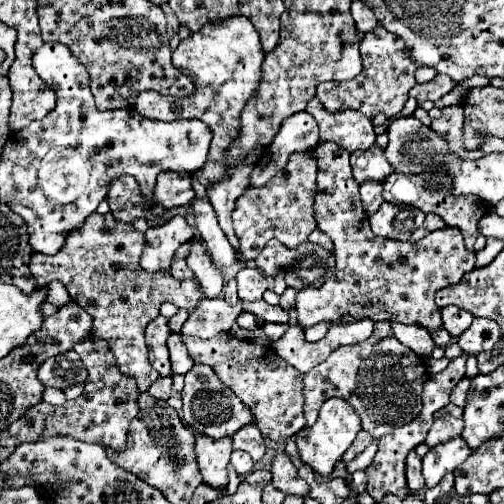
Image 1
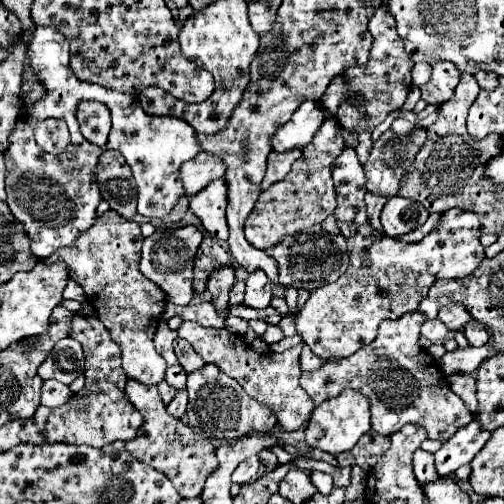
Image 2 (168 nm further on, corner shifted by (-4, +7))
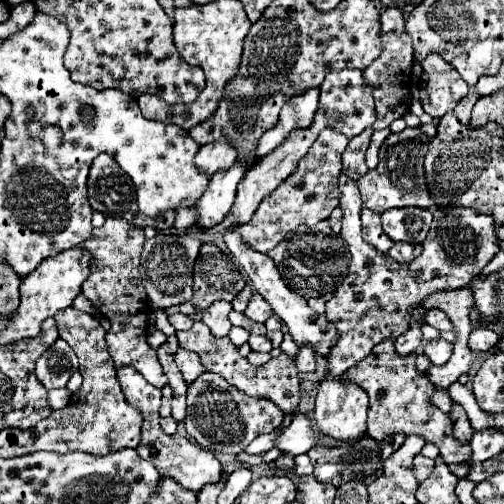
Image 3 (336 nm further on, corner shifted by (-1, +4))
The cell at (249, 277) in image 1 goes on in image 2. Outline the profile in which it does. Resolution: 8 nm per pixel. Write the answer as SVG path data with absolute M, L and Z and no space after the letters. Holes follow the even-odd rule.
M261 269L249 273L245 287L245 305L251 305L255 309L265 309L269 301L271 301L271 283L267 281L267 275Z

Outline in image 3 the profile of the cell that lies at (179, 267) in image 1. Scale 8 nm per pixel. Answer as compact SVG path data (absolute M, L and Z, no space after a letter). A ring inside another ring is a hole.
M204 244L194 268L194 296L190 302L176 306L176 312L192 316L196 310L206 310L216 300L232 302L244 286L246 278L236 268L234 260L216 244Z

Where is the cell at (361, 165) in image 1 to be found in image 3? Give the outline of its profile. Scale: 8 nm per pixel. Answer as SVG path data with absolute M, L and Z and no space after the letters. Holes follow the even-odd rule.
M406 128L398 134L390 134L380 148L380 164L374 170L368 170L360 180L358 188L362 194L362 208L372 212L386 212L392 208L432 208L434 200L428 188L424 174L424 156L428 152L430 138L420 128Z

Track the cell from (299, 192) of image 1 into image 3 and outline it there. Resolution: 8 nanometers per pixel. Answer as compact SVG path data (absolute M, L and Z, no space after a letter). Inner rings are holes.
M326 128L320 132L318 140L312 144L308 154L300 160L296 172L276 188L270 196L266 196L252 220L244 226L240 226L240 236L246 240L246 244L258 252L268 252L272 250L278 242L284 240L284 236L294 230L294 226L308 224L314 226L320 220L326 220L332 210L338 206L340 200L340 190L338 190L338 176L342 172L342 162L340 156L348 144L348 138L332 128Z

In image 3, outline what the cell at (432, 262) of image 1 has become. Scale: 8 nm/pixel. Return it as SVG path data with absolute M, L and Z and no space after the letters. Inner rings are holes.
M340 174L340 208L344 210L342 238L348 244L351 254L346 280L338 286L336 296L326 304L326 316L340 332L338 344L330 350L328 358L316 354L318 368L316 376L340 376L356 362L368 356L368 352L386 338L396 338L408 332L410 312L422 302L424 296L434 292L450 292L464 288L480 270L490 262L490 258L500 250L498 236L494 232L494 220L488 214L476 210L458 208L454 214L442 216L442 238L428 236L424 242L424 252L410 264L398 264L388 254L376 252L368 246L360 234L360 192L356 180Z

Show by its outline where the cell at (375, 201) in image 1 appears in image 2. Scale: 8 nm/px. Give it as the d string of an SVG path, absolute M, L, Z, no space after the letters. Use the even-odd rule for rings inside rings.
M365 193L365 203L367 203L367 217L369 217L369 223L381 231L381 223L379 223L379 213L383 209L383 205L387 203L385 197L375 197L375 193Z

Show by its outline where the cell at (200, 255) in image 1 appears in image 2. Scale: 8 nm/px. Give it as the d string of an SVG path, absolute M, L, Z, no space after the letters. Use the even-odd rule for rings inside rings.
M215 269L215 273L211 273L211 277L207 279L207 289L213 295L213 305L215 309L219 309L221 315L227 315L229 289L235 283L233 279L235 279L233 269Z

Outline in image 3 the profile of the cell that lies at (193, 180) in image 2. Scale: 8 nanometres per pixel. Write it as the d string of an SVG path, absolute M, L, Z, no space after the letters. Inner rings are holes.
M218 140L200 148L200 152L196 154L196 166L212 176L218 170L230 168L236 162L236 156L236 146L230 140Z

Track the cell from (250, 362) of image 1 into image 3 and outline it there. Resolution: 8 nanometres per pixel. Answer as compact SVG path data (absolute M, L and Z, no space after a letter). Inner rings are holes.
M194 322L194 326L186 332L176 332L180 348L196 352L200 356L202 366L208 372L216 372L220 374L228 384L236 386L238 390L250 394L250 396L264 396L268 400L272 400L282 412L296 412L298 410L298 402L300 402L300 380L298 380L298 370L296 364L290 356L286 356L284 352L278 358L270 358L264 366L252 366L246 358L242 358L238 354L238 348L230 342L230 338L216 338L212 336L212 332L208 330L208 326L204 322Z

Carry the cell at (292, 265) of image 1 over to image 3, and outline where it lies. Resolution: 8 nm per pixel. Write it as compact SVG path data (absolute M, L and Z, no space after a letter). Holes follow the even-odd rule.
M324 220L316 226L300 226L296 232L290 232L276 248L268 252L274 260L282 280L292 288L296 294L304 298L318 298L332 294L348 276L348 246L340 234L334 234L330 224Z

